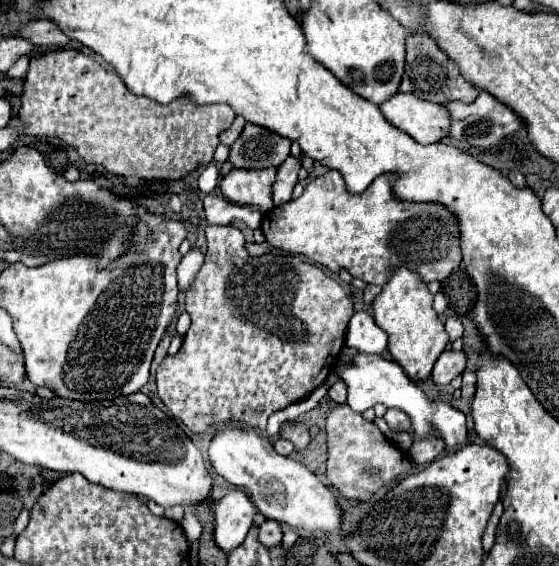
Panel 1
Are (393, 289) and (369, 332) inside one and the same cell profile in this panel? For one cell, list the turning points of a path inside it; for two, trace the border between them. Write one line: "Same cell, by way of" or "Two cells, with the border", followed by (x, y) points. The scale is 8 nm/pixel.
Two cells, with the border (370, 311), (372, 316), (375, 318), (377, 325), (381, 329), (383, 329), (383, 331), (385, 331), (385, 333), (387, 334), (388, 339), (386, 353)

